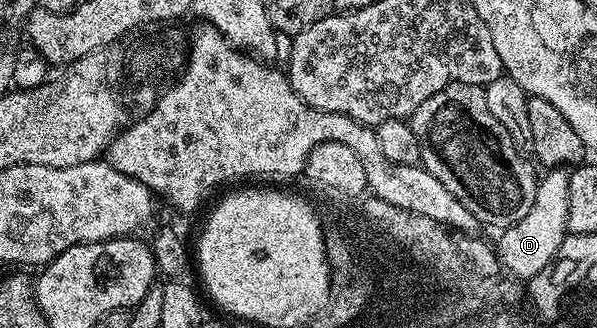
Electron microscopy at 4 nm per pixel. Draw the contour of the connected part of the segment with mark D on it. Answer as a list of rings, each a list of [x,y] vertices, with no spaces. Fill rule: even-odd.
[[[565,168],[547,170],[538,182],[536,201],[532,201],[532,209],[520,221],[516,221],[501,232],[496,240],[496,250],[503,268],[514,279],[527,281],[541,276],[542,272],[553,262],[560,245],[566,239],[568,217],[568,181],[569,172]]]

